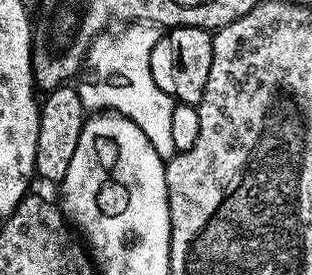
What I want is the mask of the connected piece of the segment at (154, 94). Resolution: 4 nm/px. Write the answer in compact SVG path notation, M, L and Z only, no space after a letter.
M129 23L118 33L106 31L96 37L84 59L75 87L86 111L112 111L131 119L147 135L151 147L163 159L177 152L171 135L173 98L160 89L151 75L151 51L163 36L162 30L148 23Z

